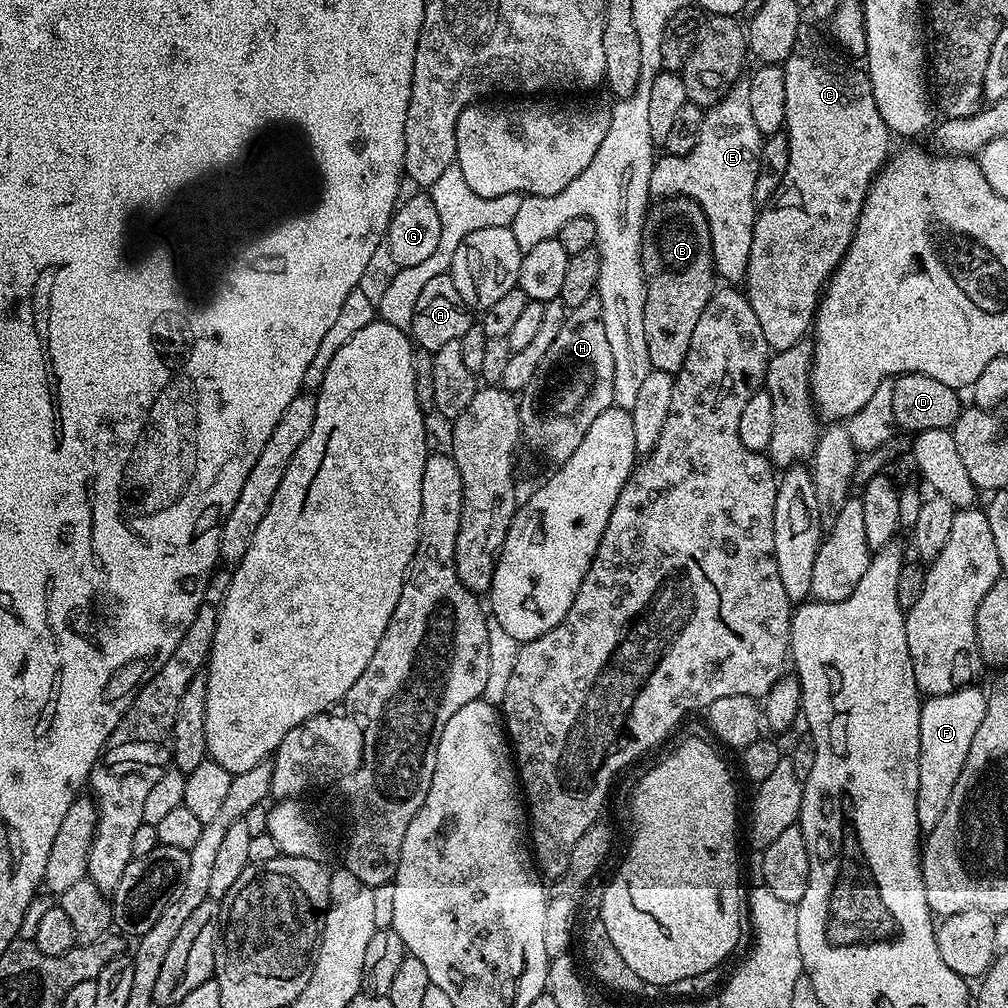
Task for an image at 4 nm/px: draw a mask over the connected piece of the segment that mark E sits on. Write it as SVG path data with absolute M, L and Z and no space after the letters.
M741 78L718 103L707 109L702 126L695 132L694 150L685 156L661 155L653 159L650 170L649 197L688 196L706 214L712 239L712 266L724 282L743 281L750 258L750 242L754 238L754 222L758 205L754 198L754 182L758 182L758 166L765 136L758 130L750 111L750 82Z

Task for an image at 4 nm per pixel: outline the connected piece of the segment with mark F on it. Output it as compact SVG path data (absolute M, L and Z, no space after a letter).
M968 687L955 688L950 694L929 696L920 705L916 809L920 831L924 834L932 832L942 819L942 810L946 810L946 802L950 802L950 794L954 794L954 782L958 782L958 774L962 774L962 762L966 762L966 754L970 754L970 742L974 742L974 734L978 726L982 726L986 714L987 695Z

